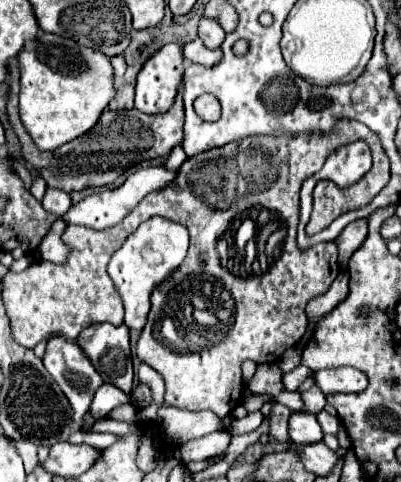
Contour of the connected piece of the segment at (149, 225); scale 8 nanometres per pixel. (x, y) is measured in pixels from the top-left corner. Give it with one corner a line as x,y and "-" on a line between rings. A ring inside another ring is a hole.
151,218
145,220
125,242
123,246
111,256
109,262
109,276
113,284
117,286
123,304
125,304
125,324
129,328
141,330
147,322
149,314
149,298
155,286
159,286
171,272
177,270
177,266
185,260
189,248
189,232
183,228
183,224
175,224
167,218

